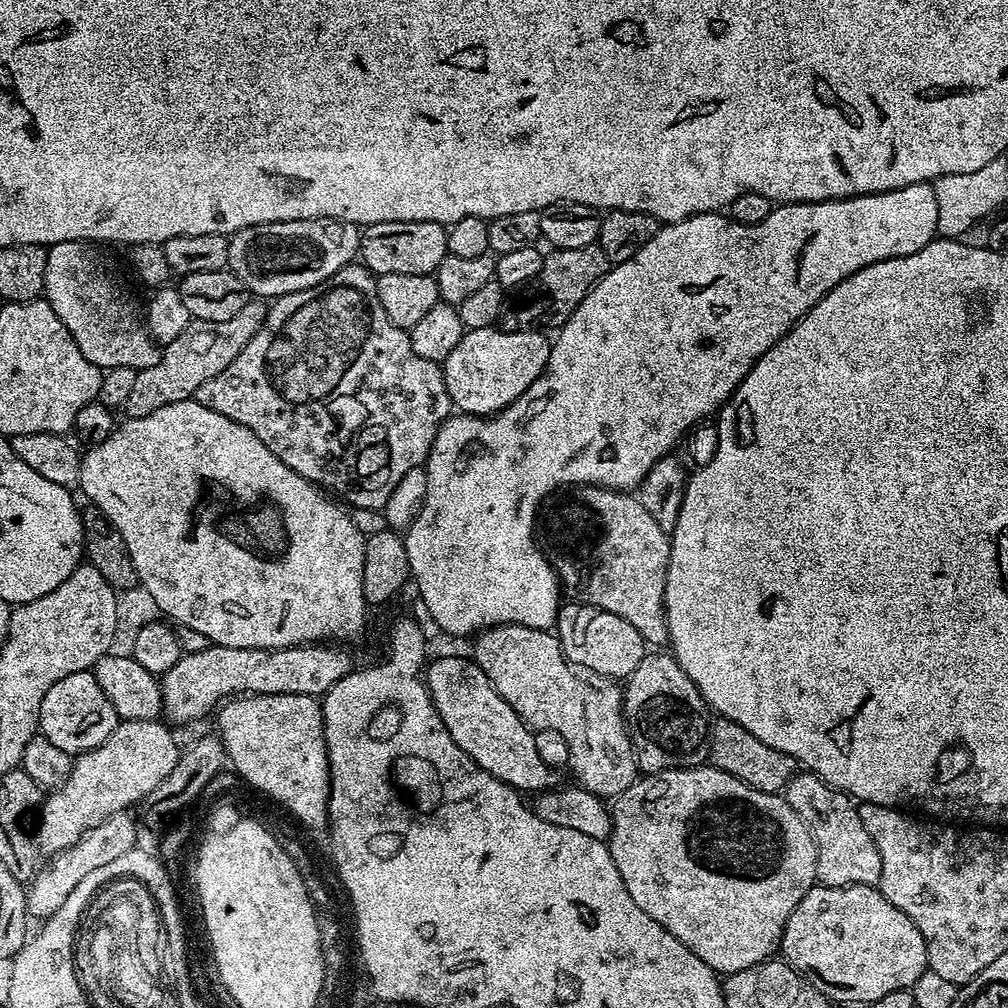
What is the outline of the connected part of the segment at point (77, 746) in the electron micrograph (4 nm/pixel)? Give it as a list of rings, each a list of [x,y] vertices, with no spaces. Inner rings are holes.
[[[92,670],[66,674],[62,682],[54,682],[50,690],[46,690],[46,698],[42,698],[40,707],[39,735],[44,736],[58,750],[66,750],[70,754],[89,752],[110,738],[116,729],[118,717],[115,706],[103,692]]]

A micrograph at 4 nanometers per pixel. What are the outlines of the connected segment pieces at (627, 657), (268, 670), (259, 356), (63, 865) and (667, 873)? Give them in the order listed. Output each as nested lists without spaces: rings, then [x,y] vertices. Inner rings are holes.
[[[565,603],[560,609],[560,615],[556,618],[554,632],[560,637],[565,658],[574,666],[579,666],[581,669],[589,668],[590,671],[604,676],[600,678],[611,678],[616,682],[623,681],[632,673],[634,666],[642,662],[646,651],[642,634],[638,634],[638,630],[634,630],[634,626],[626,622],[626,618],[618,618],[618,614],[599,610],[593,611],[592,617],[580,624],[580,608],[579,603]]]
[[[317,642],[271,650],[209,646],[201,652],[183,653],[180,660],[164,673],[159,681],[161,698],[164,700],[163,715],[169,716],[167,719],[173,725],[188,724],[191,720],[202,719],[221,702],[245,694],[253,696],[306,694],[317,698],[323,697],[325,692],[329,692],[340,679],[353,671],[352,656],[344,648],[347,647]]]
[[[353,262],[342,270],[338,270],[338,274],[334,274],[330,278],[326,278],[326,282],[314,286],[312,288],[316,291],[314,298],[310,298],[300,308],[296,308],[284,320],[284,324],[276,332],[272,332],[272,336],[270,336],[267,326],[262,325],[258,334],[254,334],[254,338],[250,338],[250,342],[246,342],[246,346],[242,346],[242,354],[238,354],[238,358],[234,358],[234,362],[230,362],[230,366],[226,366],[226,370],[222,370],[222,374],[210,378],[210,382],[202,382],[202,386],[198,386],[194,397],[199,404],[206,406],[206,410],[214,410],[218,414],[246,426],[246,430],[258,434],[258,438],[262,438],[262,446],[266,446],[266,450],[270,450],[270,454],[274,454],[282,463],[290,466],[290,470],[294,470],[302,478],[306,478],[329,493],[337,492],[337,494],[332,494],[339,497],[345,505],[353,504],[356,508],[386,507],[392,491],[419,464],[421,467],[427,461],[438,430],[454,412],[452,399],[446,390],[443,367],[435,360],[421,358],[414,350],[411,335],[405,329],[394,326],[394,322],[390,322],[386,310],[382,310],[382,302],[376,292],[376,282],[377,277],[360,262]]]
[[[131,811],[119,812],[98,822],[98,826],[87,828],[78,838],[78,842],[74,842],[74,846],[70,846],[64,852],[57,852],[51,857],[47,861],[48,865],[45,868],[43,865],[27,885],[29,917],[36,919],[37,916],[37,921],[40,922],[47,920],[54,914],[54,910],[58,910],[58,906],[62,906],[62,902],[66,902],[70,890],[74,890],[74,886],[78,886],[78,882],[82,882],[86,874],[98,870],[98,866],[107,866],[112,859],[137,847],[136,820],[132,815]]]
[[[711,766],[671,768],[665,772],[641,775],[636,783],[631,784],[624,793],[611,801],[610,811],[612,834],[607,837],[606,843],[614,858],[614,866],[618,866],[618,874],[622,874],[622,882],[630,898],[634,898],[638,910],[646,910],[646,914],[650,914],[650,918],[654,918],[658,926],[674,934],[674,938],[678,938],[682,946],[698,954],[698,958],[702,958],[702,962],[706,962],[706,966],[710,966],[717,974],[746,970],[750,966],[762,964],[769,959],[779,949],[780,940],[784,937],[784,927],[790,914],[794,914],[798,902],[802,902],[802,898],[817,883],[816,843],[812,832],[806,826],[806,822],[798,818],[798,814],[783,795],[754,790],[746,786],[746,782],[717,768]]]

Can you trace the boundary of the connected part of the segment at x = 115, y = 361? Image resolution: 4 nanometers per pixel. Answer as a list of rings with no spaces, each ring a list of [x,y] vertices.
[[[83,240],[47,247],[43,299],[70,331],[78,350],[101,370],[131,368],[140,371],[160,360],[161,349],[124,290],[107,256],[97,245]]]

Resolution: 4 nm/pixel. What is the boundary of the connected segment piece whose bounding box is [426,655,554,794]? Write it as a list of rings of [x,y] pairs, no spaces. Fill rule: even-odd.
[[[440,656],[436,661],[429,663],[426,668],[426,683],[428,693],[432,696],[434,706],[446,726],[450,730],[450,738],[458,742],[458,746],[469,758],[482,770],[486,770],[494,778],[498,778],[504,784],[509,784],[521,794],[539,794],[553,787],[552,772],[548,769],[546,761],[540,757],[540,748],[536,745],[537,737],[533,729],[522,722],[522,718],[508,705],[494,690],[490,678],[482,674],[482,670],[476,665],[475,659],[464,656]]]

